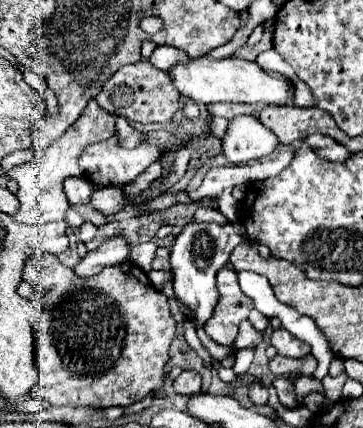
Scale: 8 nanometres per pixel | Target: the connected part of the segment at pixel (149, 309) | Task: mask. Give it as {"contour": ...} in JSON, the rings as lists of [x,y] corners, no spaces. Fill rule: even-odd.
{"contour":[[[39,254],[31,256],[23,268],[23,280],[39,286],[45,294],[35,296],[31,302],[41,310],[35,322],[35,366],[39,372],[31,388],[31,398],[47,400],[53,406],[129,406],[145,398],[151,390],[163,384],[163,366],[169,358],[169,344],[175,336],[175,320],[169,312],[169,302],[163,292],[153,288],[145,272],[133,262],[109,266],[97,276],[81,278],[59,262],[57,256]]]}

